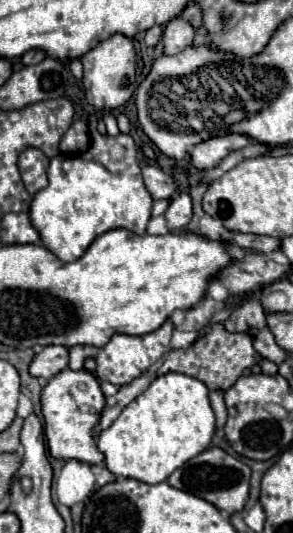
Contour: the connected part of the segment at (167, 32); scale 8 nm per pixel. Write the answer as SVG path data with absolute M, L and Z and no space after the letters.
M182 18L170 20L162 34L164 54L172 56L172 54L182 52L184 48L188 48L192 44L192 38L194 38L194 28L188 22L184 22Z

